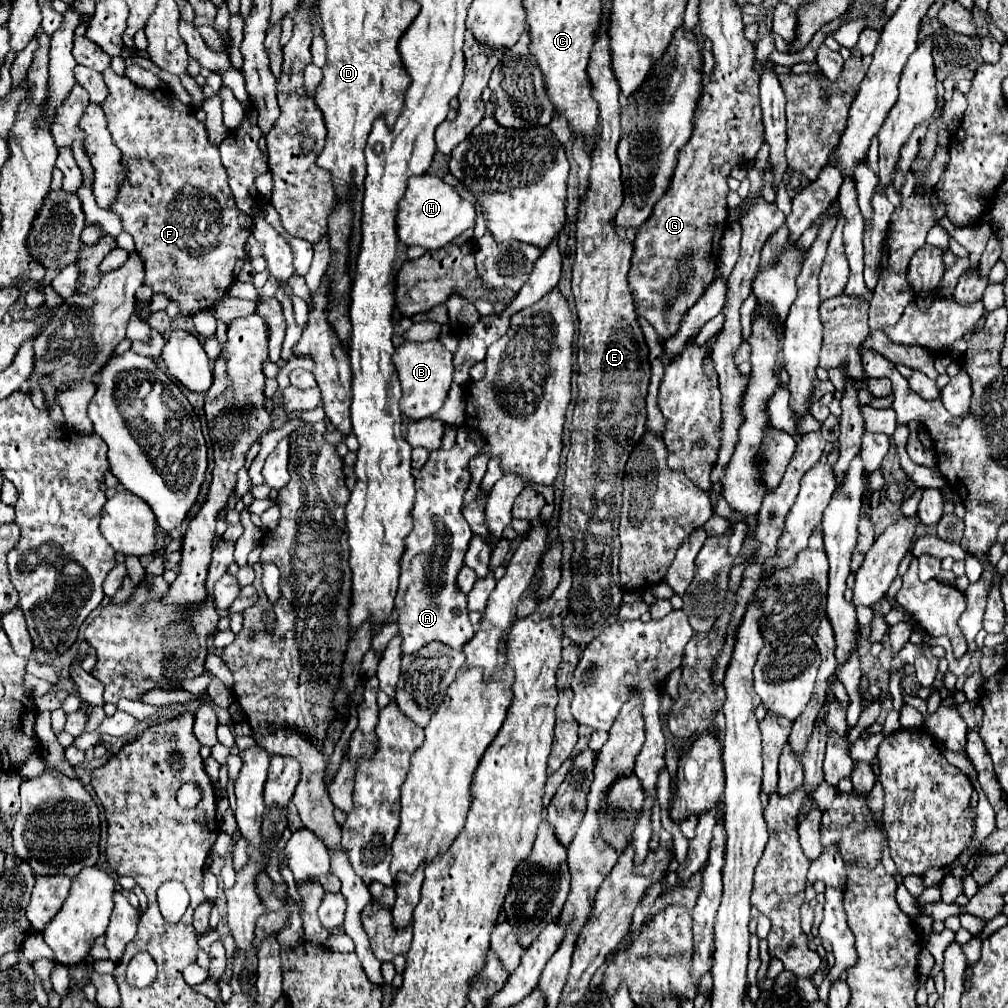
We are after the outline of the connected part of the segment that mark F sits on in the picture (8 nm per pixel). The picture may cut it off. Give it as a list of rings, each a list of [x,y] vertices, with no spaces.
[[[107,67],[103,71],[103,79],[109,87],[109,97],[105,99],[105,105],[103,105],[103,111],[105,111],[105,117],[107,117],[107,123],[109,123],[109,131],[113,135],[113,143],[123,151],[123,165],[129,169],[129,175],[127,175],[127,183],[123,181],[121,189],[119,189],[119,197],[117,201],[113,203],[111,211],[117,213],[123,221],[123,229],[133,237],[135,241],[135,249],[139,253],[139,257],[143,259],[145,263],[145,283],[153,287],[153,291],[161,291],[165,293],[169,299],[177,301],[181,305],[181,313],[183,315],[193,315],[197,311],[205,311],[205,309],[211,309],[229,289],[229,285],[237,279],[245,259],[247,259],[247,253],[245,253],[245,243],[247,243],[247,237],[251,235],[251,225],[253,225],[253,219],[239,213],[237,205],[235,205],[235,199],[231,197],[231,191],[229,191],[229,185],[227,185],[227,171],[223,169],[223,163],[221,163],[221,157],[219,157],[219,149],[213,147],[209,141],[207,141],[207,131],[205,131],[205,125],[201,121],[195,119],[195,109],[189,105],[183,105],[179,99],[175,99],[169,91],[165,89],[143,89],[139,85],[135,85],[131,79],[127,77],[121,77],[117,75],[111,67]]]

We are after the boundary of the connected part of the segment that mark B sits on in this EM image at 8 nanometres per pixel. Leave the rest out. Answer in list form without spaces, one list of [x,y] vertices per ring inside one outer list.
[[[405,341],[401,347],[397,347],[393,365],[399,373],[403,397],[401,397],[401,411],[409,419],[425,419],[433,413],[437,413],[447,397],[449,385],[453,381],[453,355],[441,341],[425,341],[425,343],[413,343]]]

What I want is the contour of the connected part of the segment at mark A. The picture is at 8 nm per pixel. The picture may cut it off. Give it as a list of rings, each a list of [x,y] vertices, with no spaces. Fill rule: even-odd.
[[[459,423],[455,447],[449,451],[429,451],[427,463],[421,469],[413,469],[417,491],[427,495],[427,503],[423,507],[425,511],[411,511],[413,531],[405,539],[405,551],[401,557],[401,579],[395,597],[395,611],[399,615],[397,635],[403,637],[401,655],[415,653],[431,641],[439,641],[451,649],[461,649],[475,633],[467,617],[467,595],[463,595],[463,591],[457,587],[457,575],[463,567],[463,555],[469,539],[473,537],[471,527],[461,513],[461,501],[471,479],[469,461],[481,447],[481,437]]]

